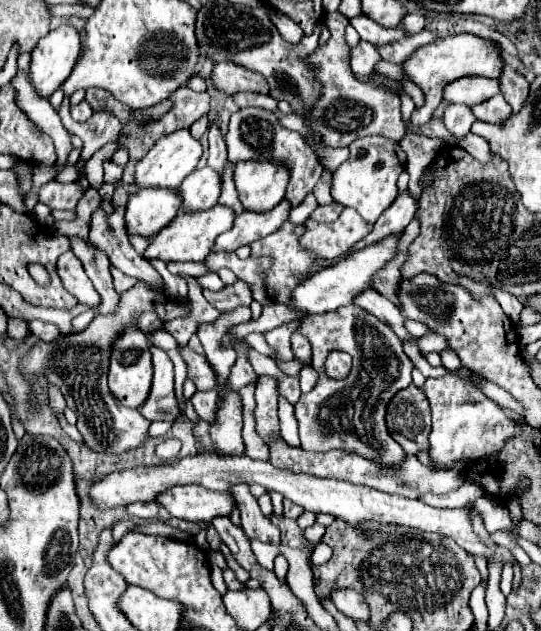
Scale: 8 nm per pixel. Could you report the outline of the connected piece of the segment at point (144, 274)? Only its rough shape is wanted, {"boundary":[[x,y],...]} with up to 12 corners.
{"boundary":[[125,207],[91,213],[89,241],[111,265],[165,293],[161,275],[125,237]]}

